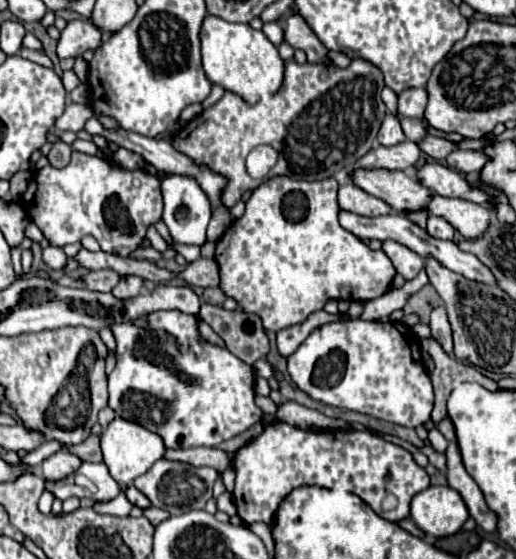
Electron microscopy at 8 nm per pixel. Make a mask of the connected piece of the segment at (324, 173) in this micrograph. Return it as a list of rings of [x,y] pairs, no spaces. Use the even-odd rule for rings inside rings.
[[[360,57],[352,59],[346,69],[326,63],[298,65],[290,59],[286,61],[282,87],[272,97],[248,105],[236,93],[226,91],[218,103],[204,109],[174,135],[172,147],[190,157],[196,165],[206,165],[226,179],[220,203],[232,209],[244,191],[260,185],[244,167],[246,155],[258,145],[272,145],[282,151],[282,159],[272,167],[272,177],[288,175],[294,179],[318,181],[348,171],[376,143],[380,125],[386,117],[386,105],[380,97],[384,87],[380,69]],[[292,157],[306,159],[314,163],[314,167],[300,167]]]

